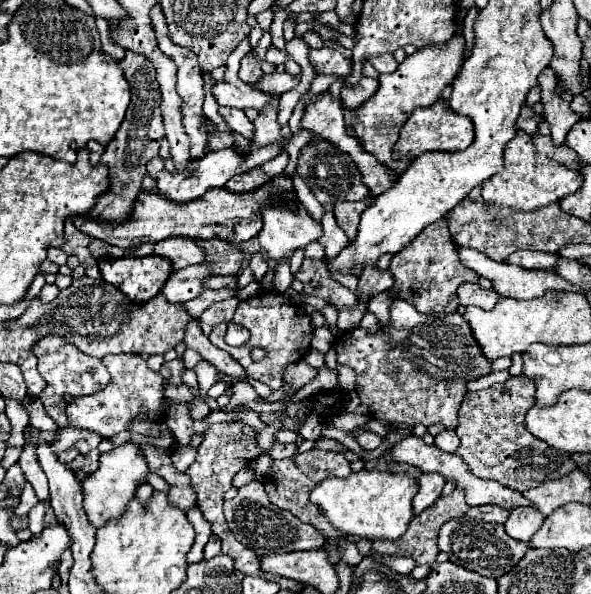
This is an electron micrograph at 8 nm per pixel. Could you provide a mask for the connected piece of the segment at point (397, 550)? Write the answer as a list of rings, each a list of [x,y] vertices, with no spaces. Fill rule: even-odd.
[[[454,488],[452,494],[448,496],[440,496],[430,508],[426,508],[424,512],[420,512],[418,516],[412,518],[406,534],[402,534],[402,538],[398,540],[376,540],[372,544],[372,550],[374,552],[380,552],[380,554],[398,554],[398,556],[412,556],[416,560],[418,566],[426,564],[426,566],[432,566],[436,562],[436,556],[440,554],[440,548],[438,548],[438,530],[442,528],[444,522],[448,522],[450,518],[460,518],[468,512],[468,504],[464,500],[464,490],[462,488]]]

